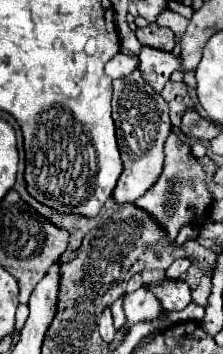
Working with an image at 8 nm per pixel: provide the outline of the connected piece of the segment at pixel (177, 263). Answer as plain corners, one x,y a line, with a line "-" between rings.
176,258
176,260
172,262
172,266
166,270
166,276
168,276
168,278
178,278
178,276
184,274
188,268
190,268
190,260
188,260
188,258

